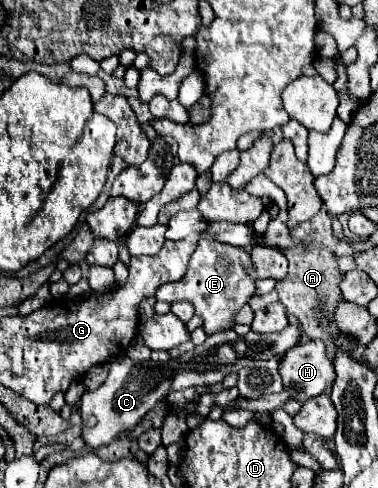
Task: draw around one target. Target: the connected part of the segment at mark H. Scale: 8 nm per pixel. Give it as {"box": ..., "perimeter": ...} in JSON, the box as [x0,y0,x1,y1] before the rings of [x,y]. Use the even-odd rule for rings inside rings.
{"box":[278,341,336,403],"perimeter":[[[306,341],[296,349],[286,351],[278,371],[282,375],[284,389],[300,403],[322,393],[330,393],[336,377],[322,341]]]}

